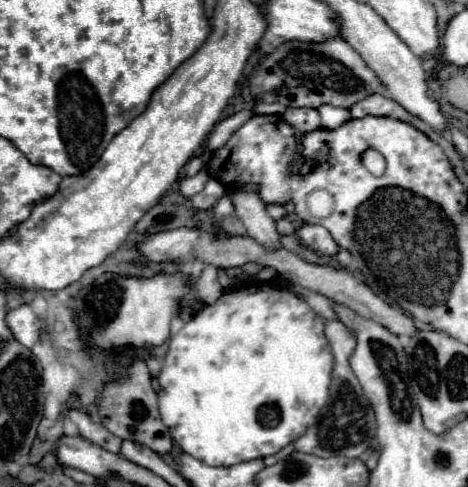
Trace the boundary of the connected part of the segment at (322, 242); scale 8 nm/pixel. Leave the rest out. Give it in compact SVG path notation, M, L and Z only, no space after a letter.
M302 225L296 235L302 239L302 245L306 245L308 249L320 253L320 255L328 255L328 257L336 257L340 247L338 243L334 243L334 237L330 235L330 231L326 231L326 227L322 225Z

